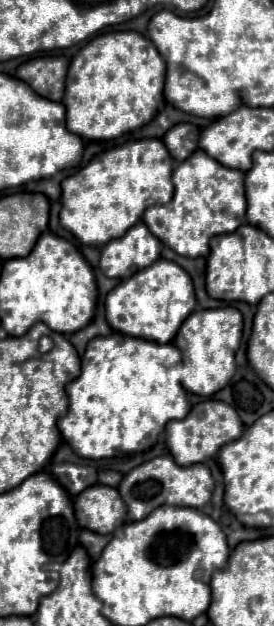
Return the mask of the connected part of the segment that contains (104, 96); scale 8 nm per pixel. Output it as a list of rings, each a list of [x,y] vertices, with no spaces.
[[[105,32],[89,40],[73,58],[67,72],[63,104],[67,110],[67,128],[85,140],[113,140],[121,134],[145,126],[163,108],[165,60],[153,42],[139,32]]]

